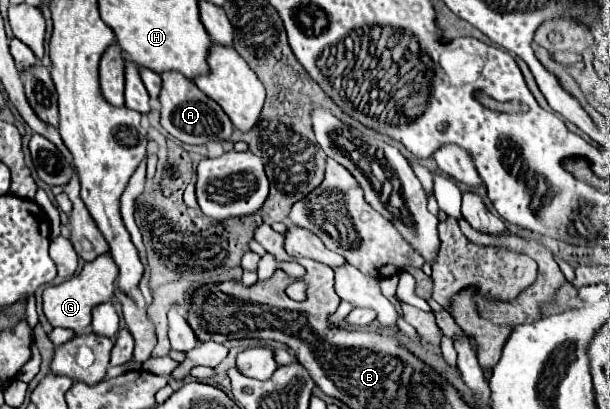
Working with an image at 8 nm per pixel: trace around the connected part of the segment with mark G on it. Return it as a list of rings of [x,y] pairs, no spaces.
[[[109,254],[99,256],[97,260],[85,264],[79,276],[73,276],[59,286],[47,286],[43,290],[43,314],[49,320],[53,328],[67,328],[75,334],[83,334],[89,330],[91,324],[91,310],[103,302],[109,302],[115,292],[115,280],[117,280],[119,268],[113,262]]]

